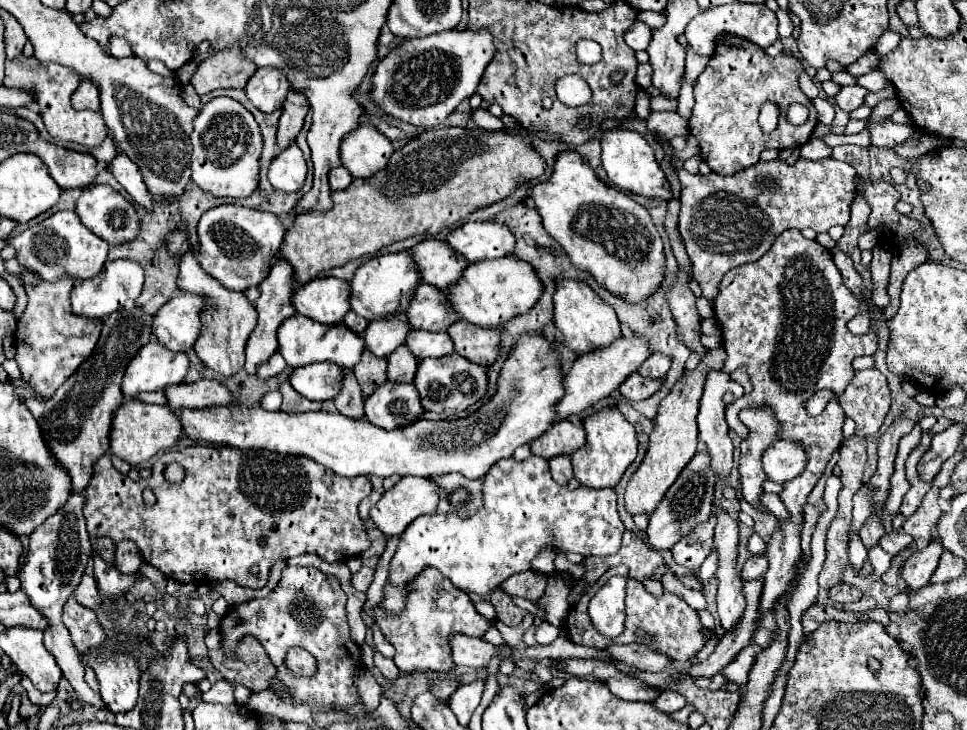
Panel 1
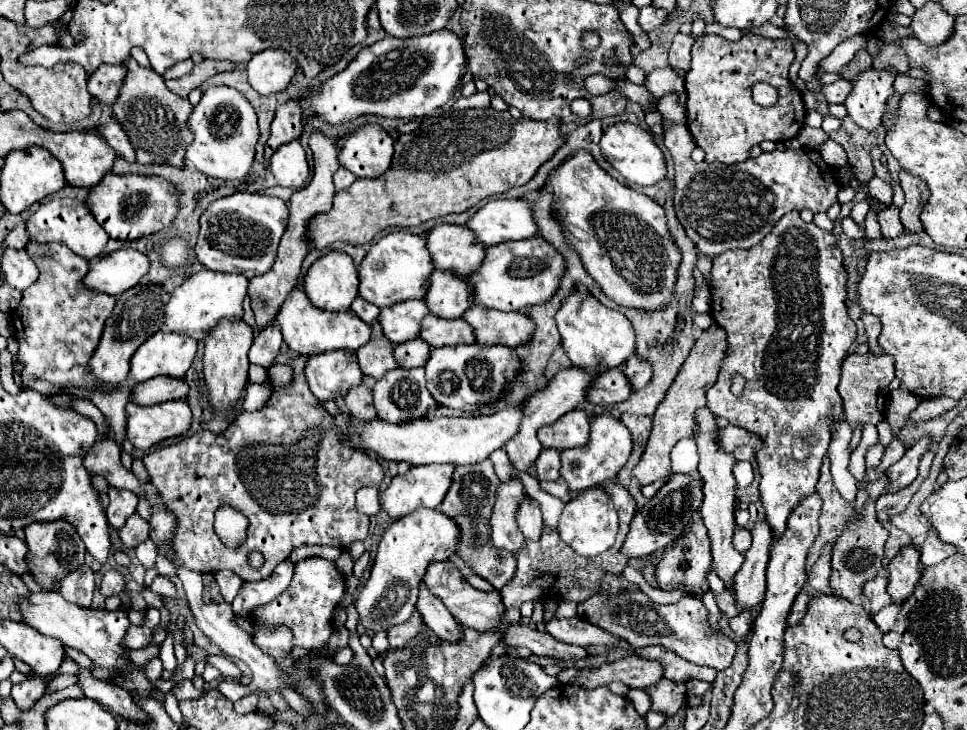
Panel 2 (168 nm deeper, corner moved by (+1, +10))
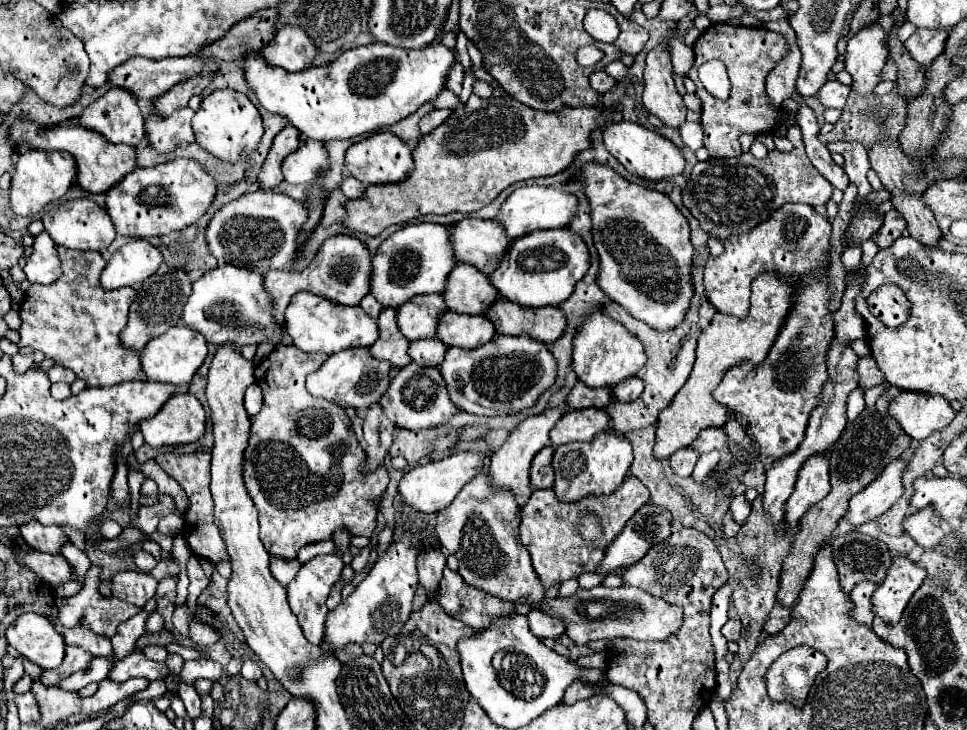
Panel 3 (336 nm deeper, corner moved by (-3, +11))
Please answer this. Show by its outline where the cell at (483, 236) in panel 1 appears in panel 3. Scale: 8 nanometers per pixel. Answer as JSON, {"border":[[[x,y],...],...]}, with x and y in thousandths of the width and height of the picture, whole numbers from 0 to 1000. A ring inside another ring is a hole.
{"border":[[[544,253],[529,262],[529,267],[519,281],[513,303],[517,303],[523,311],[523,319],[534,327],[540,322],[546,322],[554,314],[571,314],[571,311],[583,311],[589,305],[598,286],[598,270],[592,267],[585,259],[575,256],[558,256],[558,253]]]}

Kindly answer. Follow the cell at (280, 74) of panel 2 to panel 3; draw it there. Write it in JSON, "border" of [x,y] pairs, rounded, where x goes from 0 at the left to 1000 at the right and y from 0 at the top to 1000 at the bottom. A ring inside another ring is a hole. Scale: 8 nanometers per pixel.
{"border":[[[294,34],[294,40],[290,40],[285,51],[271,67],[271,75],[277,86],[296,97],[314,97],[323,89],[329,73],[314,40],[308,40],[306,34]]]}

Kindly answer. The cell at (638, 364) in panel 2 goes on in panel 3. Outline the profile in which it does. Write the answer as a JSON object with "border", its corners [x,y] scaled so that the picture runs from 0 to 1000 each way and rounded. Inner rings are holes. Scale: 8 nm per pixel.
{"border":[[[649,516],[649,519],[641,522],[641,527],[635,527],[631,536],[633,536],[633,544],[637,549],[658,549],[662,544],[664,533],[666,533],[664,519]]]}

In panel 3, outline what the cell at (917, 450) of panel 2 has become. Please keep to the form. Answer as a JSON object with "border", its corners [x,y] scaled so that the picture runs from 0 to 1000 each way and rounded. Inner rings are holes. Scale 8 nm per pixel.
{"border":[[[933,629],[922,632],[906,659],[902,659],[898,667],[893,667],[879,684],[877,700],[871,711],[875,711],[881,722],[887,722],[916,703],[935,673],[931,653],[937,640],[939,634]]]}

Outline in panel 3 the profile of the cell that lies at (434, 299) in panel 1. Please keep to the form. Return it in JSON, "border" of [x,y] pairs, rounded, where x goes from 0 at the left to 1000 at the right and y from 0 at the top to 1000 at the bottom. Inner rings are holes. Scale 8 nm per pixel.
{"border":[[[474,360],[463,379],[459,410],[469,429],[498,432],[505,426],[505,418],[513,415],[515,401],[507,379],[496,374],[490,363]]]}

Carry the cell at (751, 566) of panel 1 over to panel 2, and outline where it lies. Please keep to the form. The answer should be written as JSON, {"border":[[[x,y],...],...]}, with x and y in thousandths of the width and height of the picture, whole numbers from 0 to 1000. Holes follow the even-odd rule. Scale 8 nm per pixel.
{"border":[[[761,723],[761,732],[759,732],[759,740],[757,740],[759,751],[769,759],[774,756],[774,751],[778,748],[778,732],[771,726],[771,723]]]}

